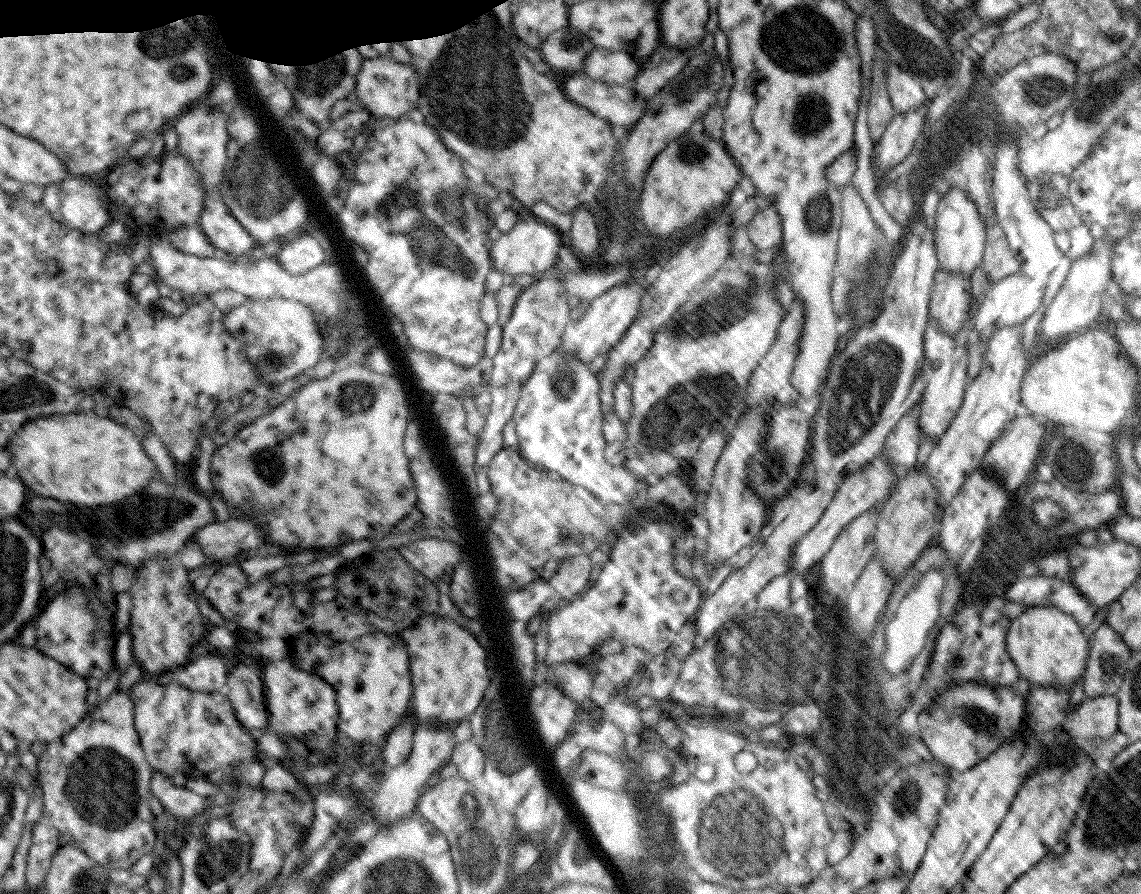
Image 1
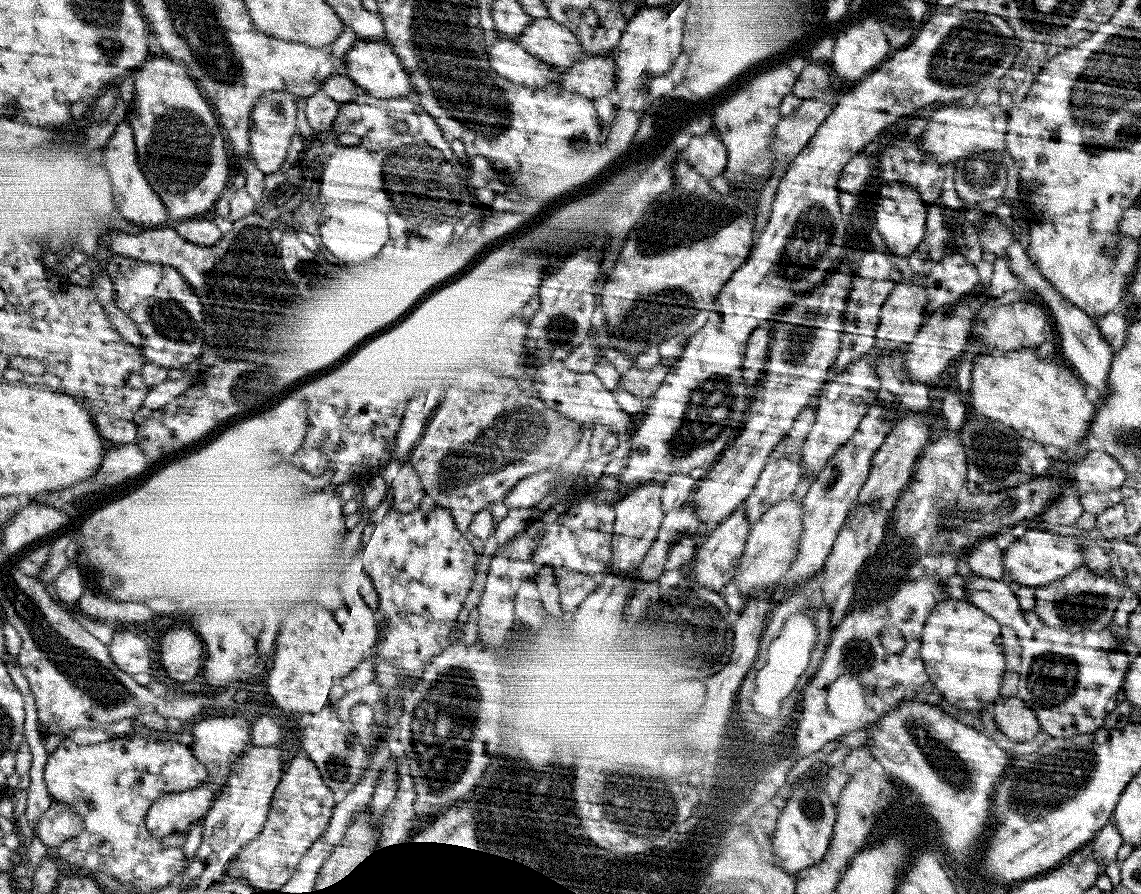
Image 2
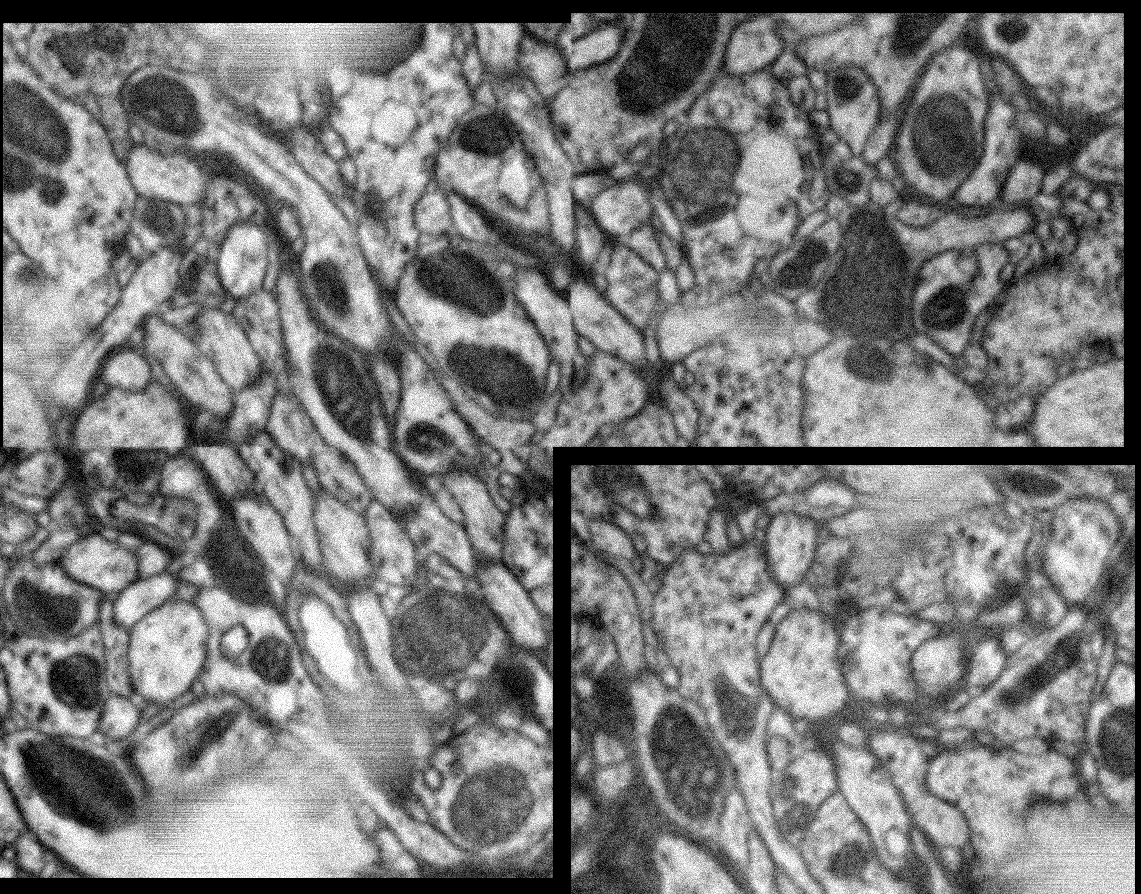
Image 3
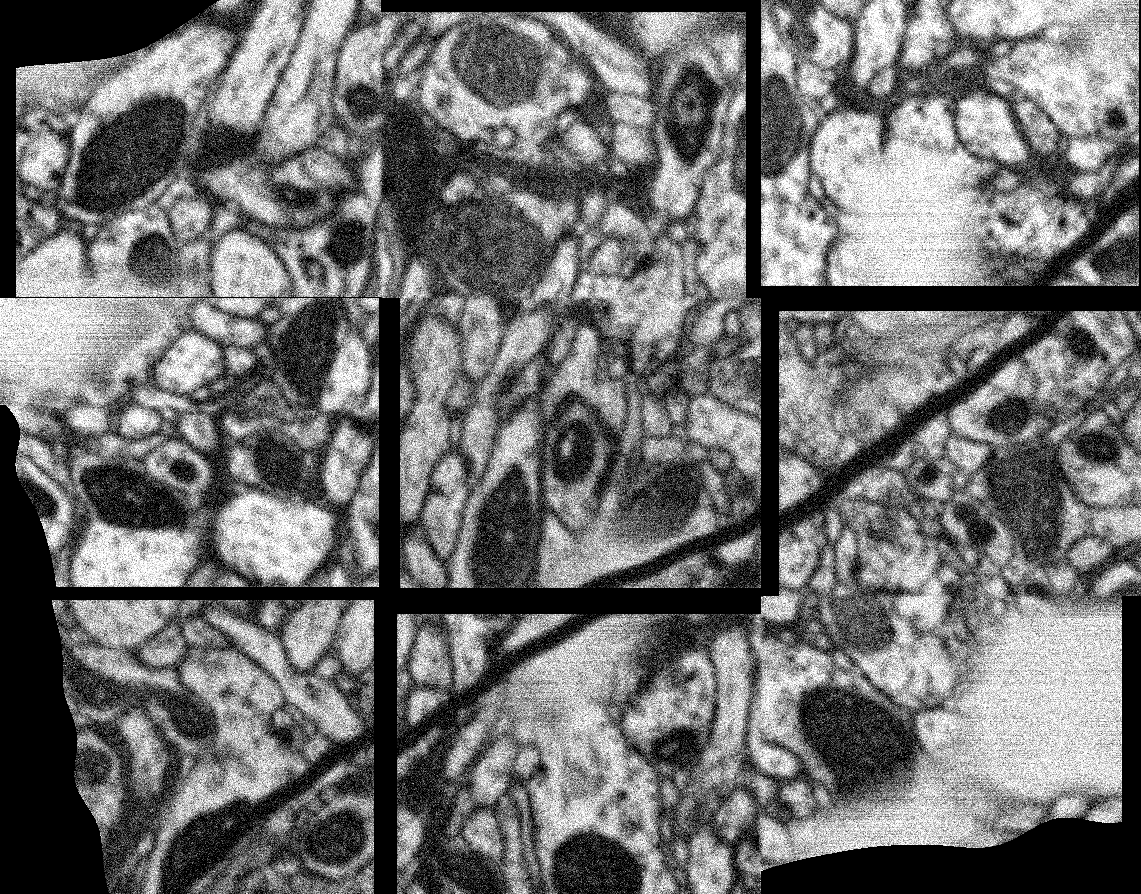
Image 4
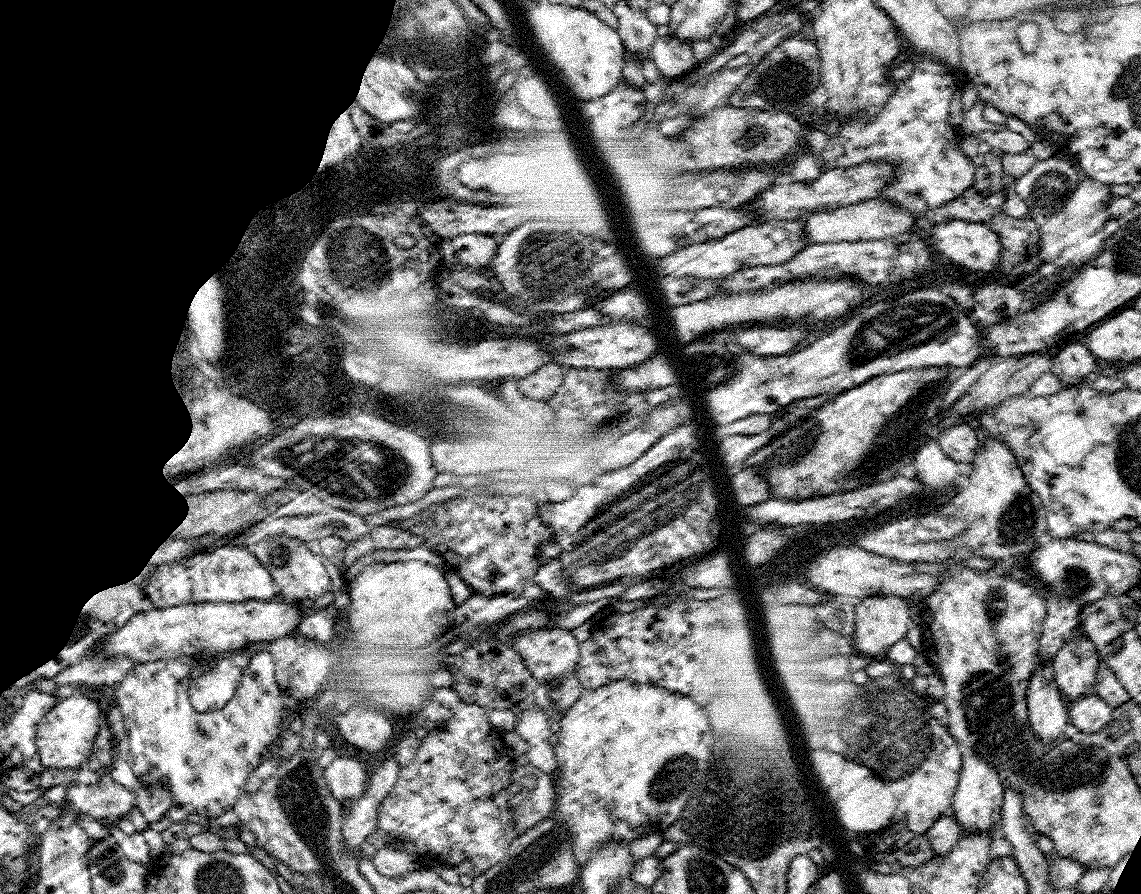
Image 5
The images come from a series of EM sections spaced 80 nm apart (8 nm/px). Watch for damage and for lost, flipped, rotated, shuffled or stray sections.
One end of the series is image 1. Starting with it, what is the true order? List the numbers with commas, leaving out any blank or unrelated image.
1, 4, 3, 2, 5

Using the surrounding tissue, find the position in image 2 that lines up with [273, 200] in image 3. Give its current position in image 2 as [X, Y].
[869, 146]

